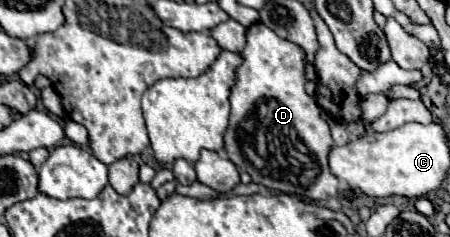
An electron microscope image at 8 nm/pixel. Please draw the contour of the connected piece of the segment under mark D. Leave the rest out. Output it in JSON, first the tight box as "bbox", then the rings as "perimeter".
{"bbox":[224,22,338,200],"perimeter":[[[254,22],[246,30],[242,64],[236,68],[236,80],[230,90],[230,124],[224,132],[224,150],[238,170],[248,172],[252,182],[276,192],[288,192],[310,200],[328,200],[338,194],[338,180],[328,172],[328,148],[332,136],[328,122],[320,116],[320,106],[304,92],[304,52],[288,40],[280,40],[268,26]]]}

